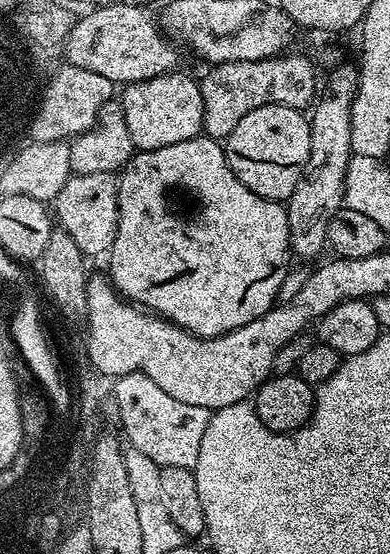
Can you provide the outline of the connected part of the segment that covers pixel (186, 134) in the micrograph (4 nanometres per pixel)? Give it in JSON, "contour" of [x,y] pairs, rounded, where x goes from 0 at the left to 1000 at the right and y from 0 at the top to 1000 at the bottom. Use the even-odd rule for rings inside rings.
{"contour":[[[436,128],[392,139],[385,146],[344,146],[308,162],[305,188],[310,206],[321,211],[326,236],[336,236],[336,251],[354,271],[438,265],[438,258],[469,258],[492,247],[513,247],[521,240],[521,171],[513,152],[492,146],[467,128]]]}

